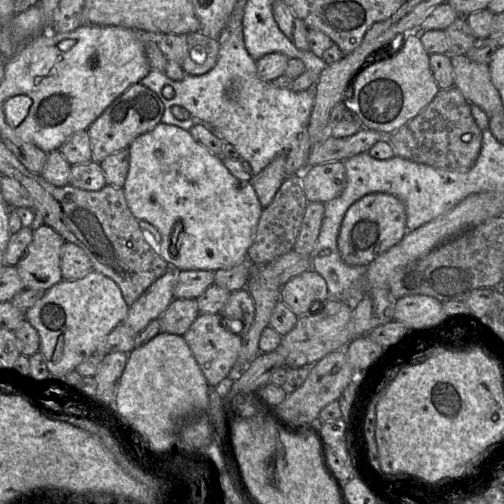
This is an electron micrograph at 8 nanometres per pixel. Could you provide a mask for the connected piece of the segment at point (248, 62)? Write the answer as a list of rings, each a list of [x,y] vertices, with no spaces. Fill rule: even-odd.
[[[243,20],[242,24],[232,29],[229,37],[220,43],[218,61],[207,73],[186,74],[182,80],[174,81],[164,72],[151,68],[140,83],[154,91],[163,102],[161,123],[187,131],[196,123],[205,124],[224,142],[231,143],[236,148],[239,159],[249,162],[254,175],[259,174],[276,156],[286,153],[298,135],[308,130],[315,98],[315,87],[296,92],[274,87],[259,78],[256,61],[245,48]],[[166,85],[174,89],[175,94],[171,99],[163,95],[162,90]],[[174,105],[185,108],[191,118],[175,118],[171,111]]]

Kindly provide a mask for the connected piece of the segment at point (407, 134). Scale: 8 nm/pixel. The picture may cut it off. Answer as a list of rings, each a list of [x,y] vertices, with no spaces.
[[[453,85],[440,89],[418,115],[383,140],[391,144],[395,156],[440,169],[467,171],[480,154],[482,138],[483,131],[472,116],[471,103]]]

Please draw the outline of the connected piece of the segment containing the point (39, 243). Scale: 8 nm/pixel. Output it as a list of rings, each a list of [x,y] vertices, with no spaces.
[[[37,222],[32,228],[33,240],[16,268],[25,289],[47,291],[63,280],[61,250],[65,240],[44,223]]]

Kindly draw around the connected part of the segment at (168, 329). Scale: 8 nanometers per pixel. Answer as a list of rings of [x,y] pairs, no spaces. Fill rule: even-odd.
[[[176,299],[158,318],[161,332],[183,336],[199,316],[197,299]]]

